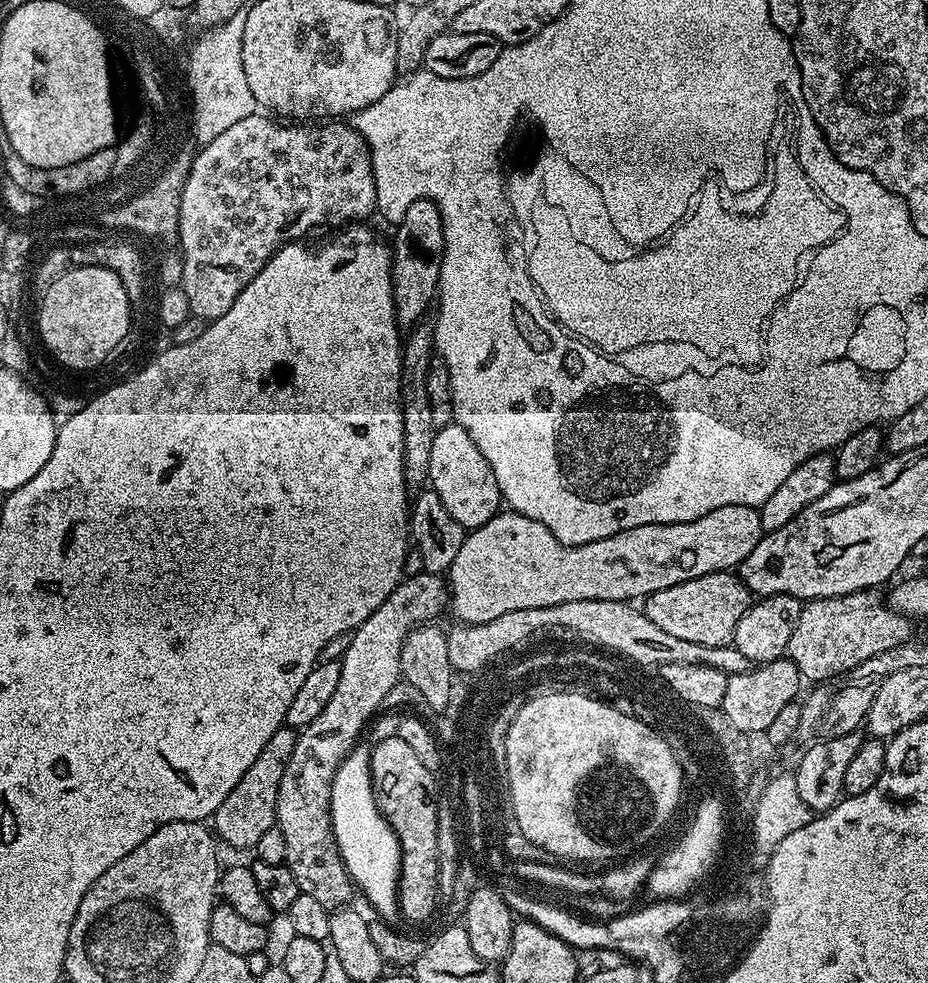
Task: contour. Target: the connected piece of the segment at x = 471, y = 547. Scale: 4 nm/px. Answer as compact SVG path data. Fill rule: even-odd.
M718 506L718 510L710 510L710 514L702 514L702 518L694 518L694 522L634 526L598 542L563 544L558 542L558 538L554 538L554 534L550 534L550 530L546 530L546 526L542 526L542 522L534 522L534 518L504 510L490 518L490 522L486 522L481 528L473 528L465 535L462 550L458 550L458 558L454 558L446 573L446 580L450 585L450 612L452 608L460 624L485 624L490 622L490 618L510 614L510 610L530 610L554 606L558 602L636 602L690 578L739 569L750 550L758 546L761 535L760 514L757 509L750 506Z

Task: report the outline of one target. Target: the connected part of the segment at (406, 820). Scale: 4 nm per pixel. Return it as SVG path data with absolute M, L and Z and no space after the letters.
M389 734L385 740L371 745L372 755L372 789L375 800L385 821L391 826L397 836L398 846L401 848L400 880L397 882L397 902L399 915L412 924L424 924L436 912L436 904L440 900L440 887L438 886L438 810L434 808L434 792L438 787L437 777L422 761L414 755L413 748L402 738Z

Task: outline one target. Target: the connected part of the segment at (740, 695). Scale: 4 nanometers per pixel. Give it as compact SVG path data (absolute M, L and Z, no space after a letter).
M787 658L772 660L768 664L758 664L749 672L734 674L726 682L726 698L722 705L730 722L745 734L752 732L767 733L770 722L774 722L775 716L788 704L797 699L800 692L802 677L798 666Z

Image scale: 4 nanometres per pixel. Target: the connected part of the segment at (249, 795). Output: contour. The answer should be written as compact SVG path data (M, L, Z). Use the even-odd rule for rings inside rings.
M287 726L277 730L270 737L270 742L262 746L262 754L254 758L250 770L242 774L238 786L234 786L230 794L226 794L226 802L222 802L222 806L218 806L216 813L211 816L210 824L215 835L219 839L221 836L230 847L255 849L258 838L262 838L266 830L277 827L278 786L282 786L282 774L286 774L286 762L290 762L290 754L294 754L296 737L297 733Z

